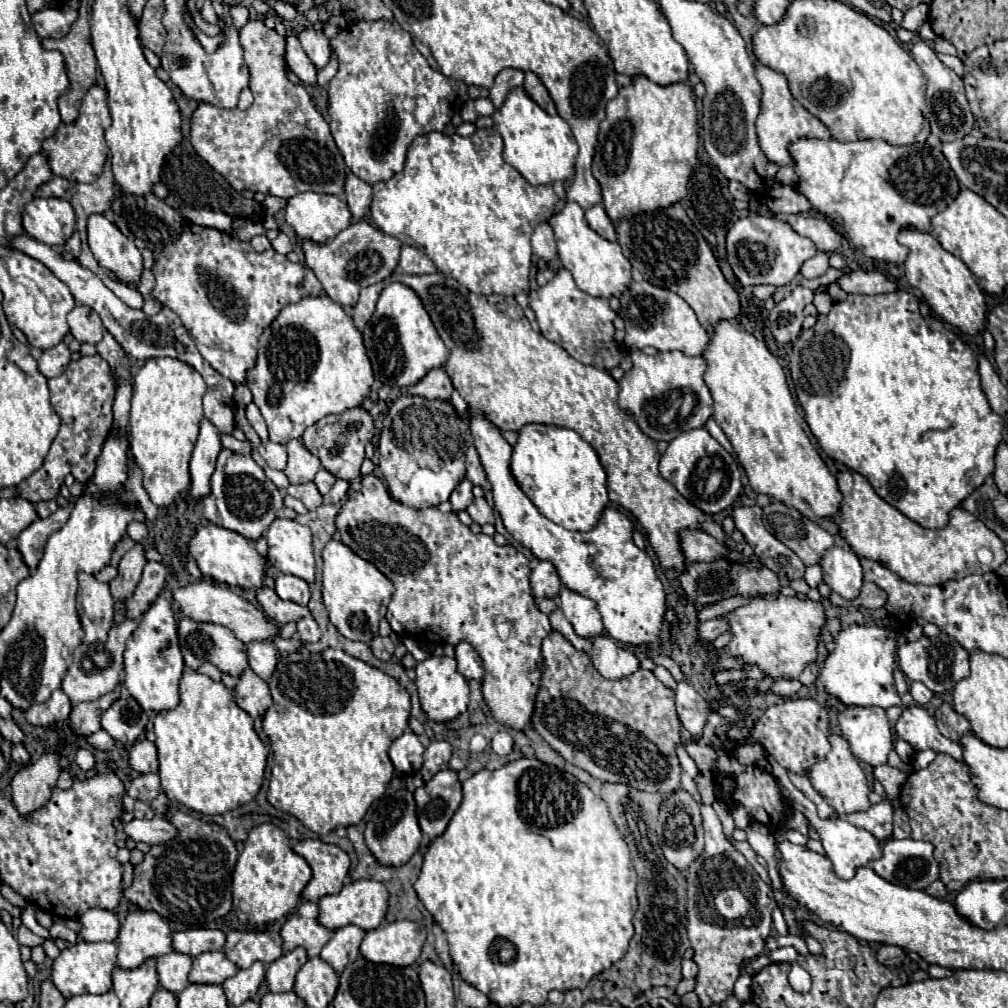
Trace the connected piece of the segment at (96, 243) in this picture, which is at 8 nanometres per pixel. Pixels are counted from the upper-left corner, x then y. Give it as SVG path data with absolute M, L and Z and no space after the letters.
M103 214L87 220L87 242L95 260L111 270L123 284L137 284L143 272L143 260L137 246L119 232L119 228Z

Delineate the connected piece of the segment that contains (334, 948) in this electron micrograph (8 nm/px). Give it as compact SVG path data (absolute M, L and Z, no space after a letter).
M353 924L335 930L331 940L321 950L321 960L325 960L337 974L341 974L345 966L349 966L349 964L353 964L353 960L357 960L363 934L365 932Z

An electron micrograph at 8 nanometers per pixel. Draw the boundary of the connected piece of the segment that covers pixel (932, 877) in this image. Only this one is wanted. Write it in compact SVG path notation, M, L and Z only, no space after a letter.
M889 838L883 844L883 854L867 866L891 884L925 890L939 878L939 864L933 858L933 844L923 840Z

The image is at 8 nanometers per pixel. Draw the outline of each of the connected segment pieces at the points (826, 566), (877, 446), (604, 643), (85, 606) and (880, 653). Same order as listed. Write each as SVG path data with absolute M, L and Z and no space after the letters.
M837 544L823 554L823 560L819 564L825 574L823 580L831 586L833 592L837 592L845 600L855 600L859 596L859 590L863 586L863 568L851 548Z
M897 290L891 294L877 294L877 296L863 296L863 294L849 294L843 302L833 302L829 314L819 316L817 324L809 330L803 330L797 338L797 344L793 344L791 354L791 378L795 384L795 394L799 398L799 404L805 410L805 420L817 438L819 446L827 456L833 460L845 464L849 470L855 470L863 474L873 490L891 506L895 506L899 512L903 512L909 520L921 524L923 528L943 528L949 522L949 512L959 506L975 488L979 488L989 474L993 474L995 468L995 450L999 442L1003 440L1003 428L1005 422L999 414L995 414L987 402L987 396L979 382L977 372L977 356L965 344L955 332L945 328L945 324L937 318L923 318L919 312L919 300L905 292Z
M597 636L593 639L591 658L601 676L609 680L619 680L639 670L639 658L633 652L621 648L609 636Z
M79 572L79 592L77 592L77 614L83 626L83 642L105 642L111 628L115 608L109 584L99 582L93 574Z
M853 624L839 632L835 640L837 648L827 656L825 666L819 674L823 688L841 700L843 704L853 706L901 706L901 698L895 690L893 668L895 668L895 642L889 632L881 626L859 626Z

